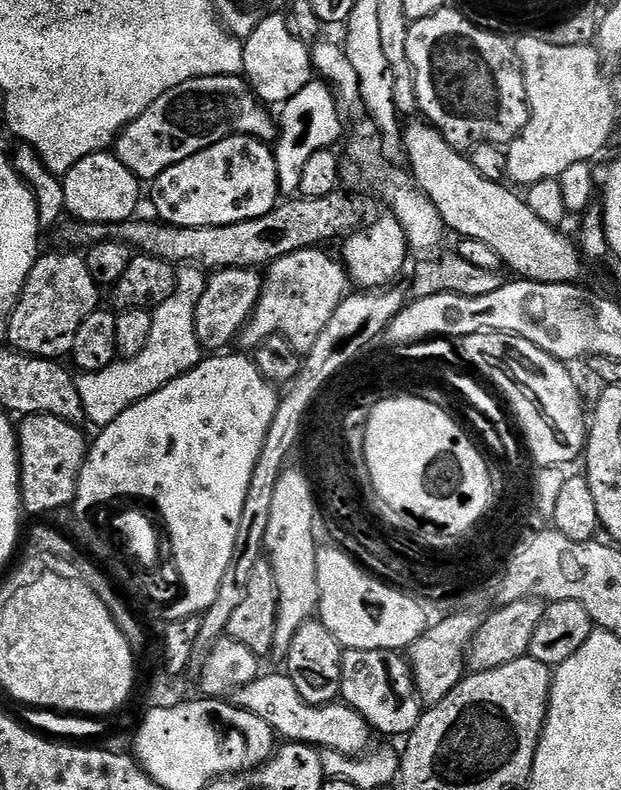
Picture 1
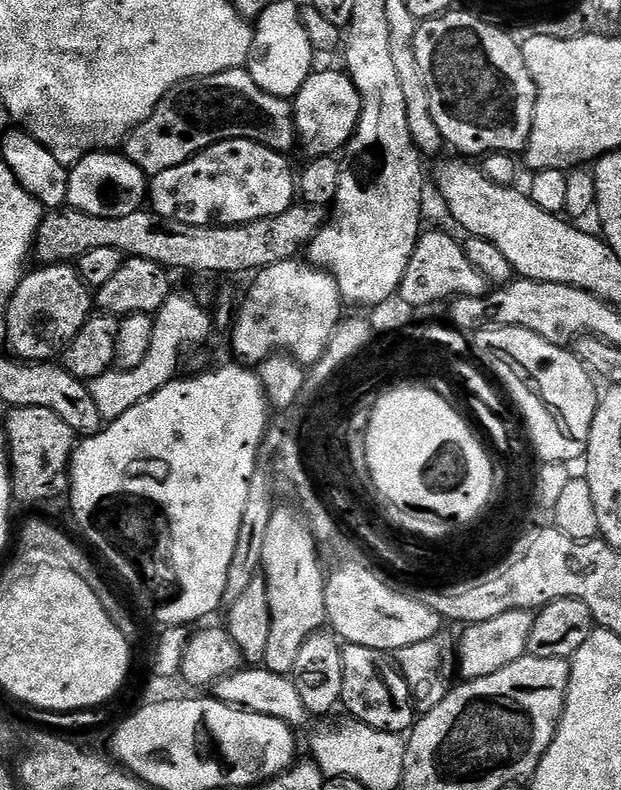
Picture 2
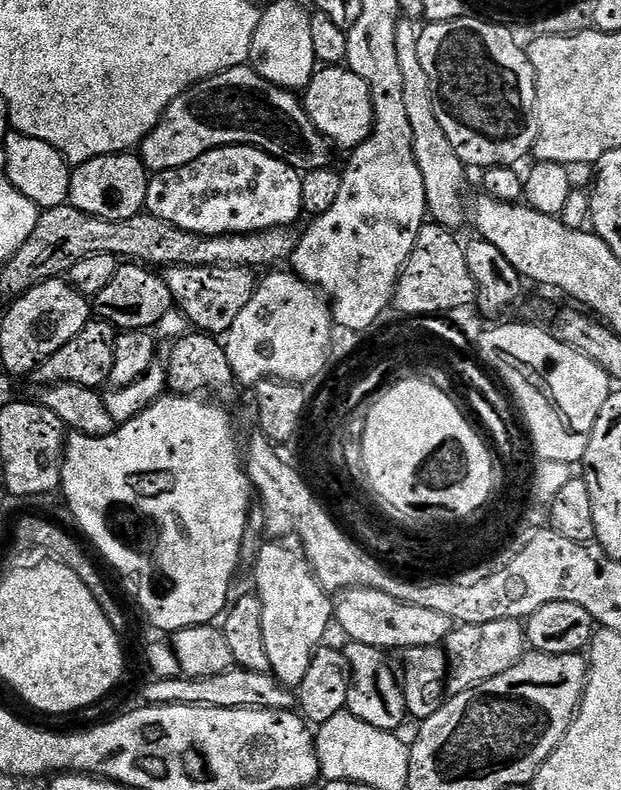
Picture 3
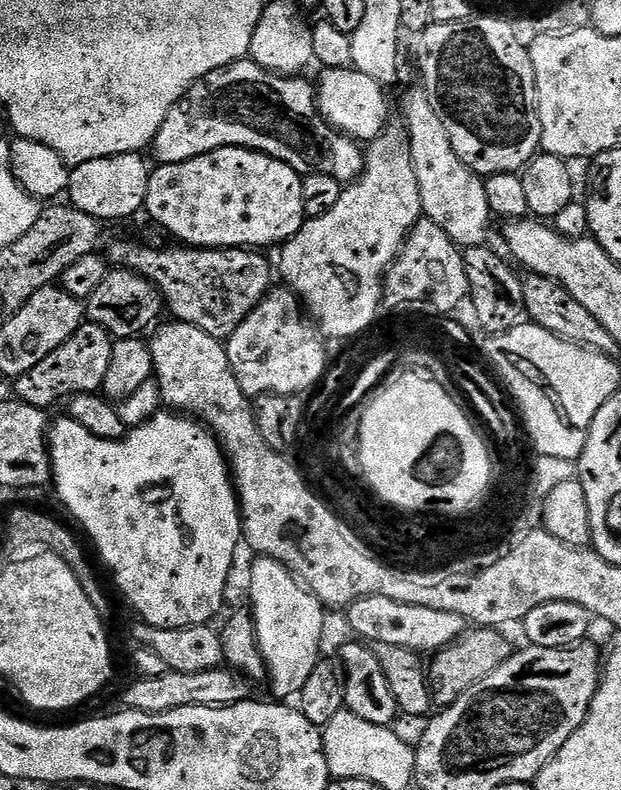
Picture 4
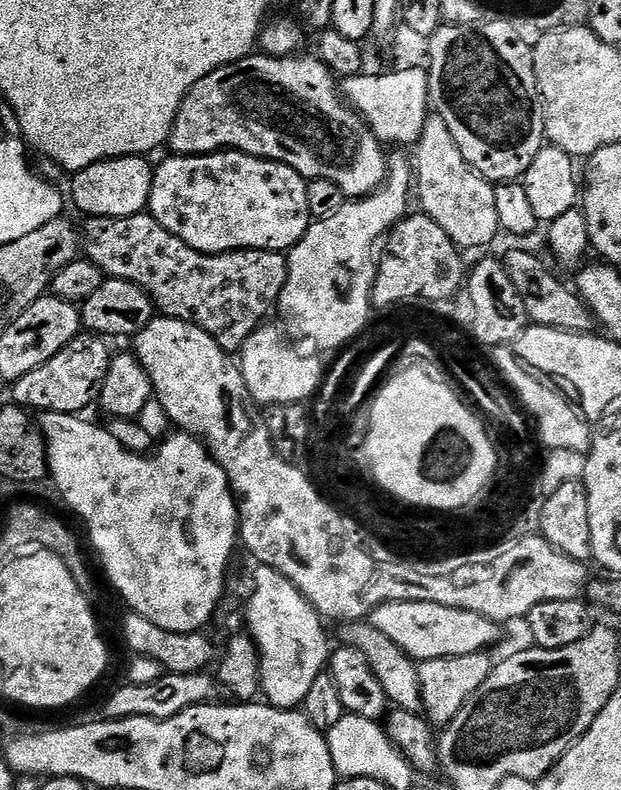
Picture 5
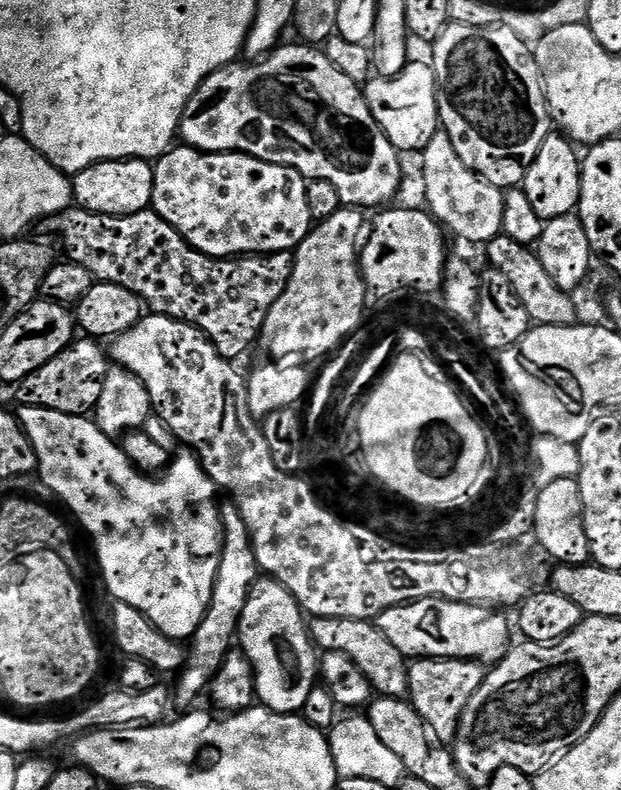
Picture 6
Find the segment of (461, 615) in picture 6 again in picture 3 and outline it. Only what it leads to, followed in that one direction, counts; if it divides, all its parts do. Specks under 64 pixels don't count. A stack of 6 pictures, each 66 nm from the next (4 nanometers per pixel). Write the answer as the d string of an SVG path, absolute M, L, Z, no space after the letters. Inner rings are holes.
M349 588L335 601L334 620L351 642L362 642L381 650L397 648L435 648L443 645L444 639L452 633L454 622L446 614L426 610L426 606L403 604L390 598L390 594L373 588Z

